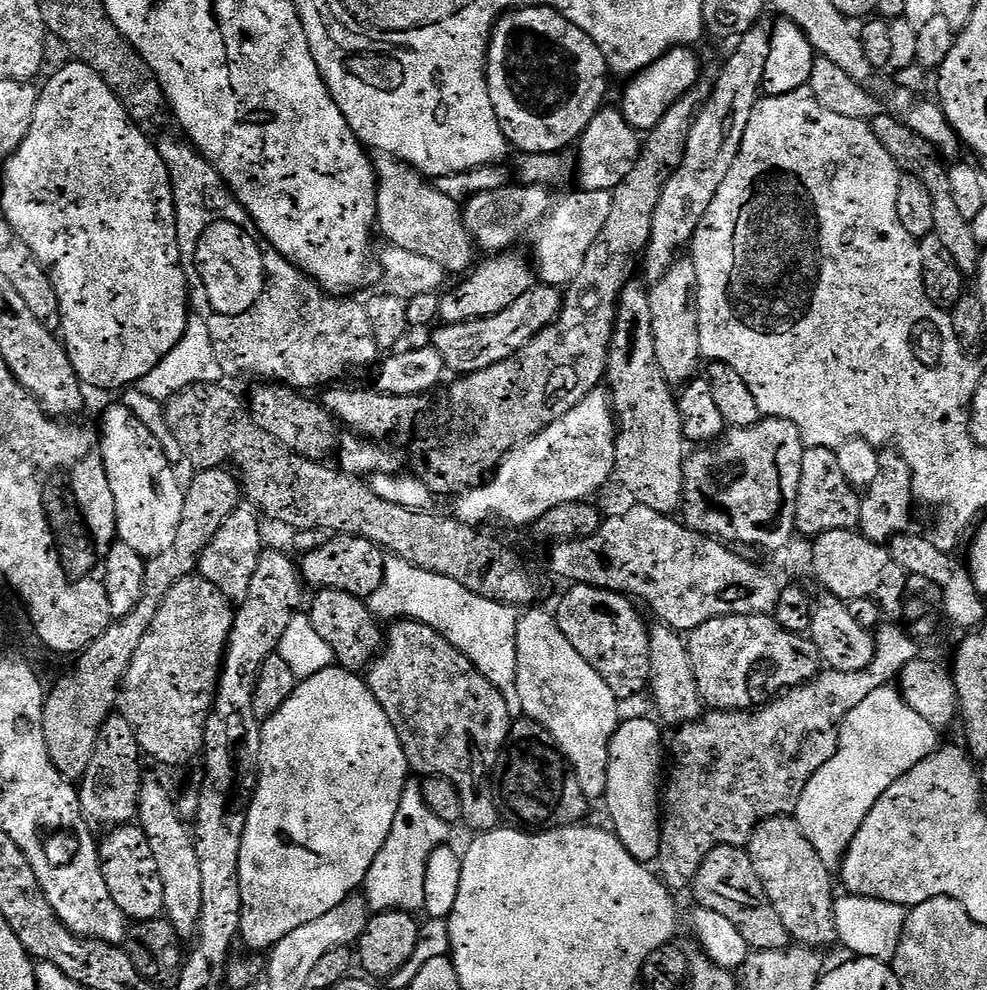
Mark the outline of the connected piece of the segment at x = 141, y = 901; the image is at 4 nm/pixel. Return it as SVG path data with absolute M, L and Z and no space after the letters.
M132 822L113 827L109 832L112 833L101 839L98 847L102 878L106 878L112 899L131 921L157 919L164 911L165 894L162 874L158 874L146 834Z

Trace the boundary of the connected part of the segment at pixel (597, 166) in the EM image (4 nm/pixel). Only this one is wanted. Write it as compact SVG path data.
M601 107L599 112L590 118L590 126L580 135L578 141L578 163L575 170L575 183L586 192L611 192L626 179L626 174L634 170L642 147L641 133L626 122L619 107Z

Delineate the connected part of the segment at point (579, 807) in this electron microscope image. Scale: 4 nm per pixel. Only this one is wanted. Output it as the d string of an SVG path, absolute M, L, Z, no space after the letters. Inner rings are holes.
M549 732L544 736L524 736L524 740L508 740L504 743L494 769L494 795L503 819L509 825L519 826L524 830L571 828L585 819L584 815L590 807L590 801L578 782L576 772L560 753Z

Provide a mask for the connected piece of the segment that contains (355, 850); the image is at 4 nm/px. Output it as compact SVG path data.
M333 666L314 674L309 680L300 680L294 694L286 698L286 706L263 721L260 729L260 782L256 786L256 796L248 808L246 834L242 838L240 855L242 918L239 939L242 944L244 940L245 946L256 952L267 953L275 944L282 942L290 930L298 930L298 926L306 926L306 922L322 918L322 914L334 910L338 902L353 895L363 885L370 866L374 866L378 850L382 850L382 846L386 846L386 838L390 838L390 826L394 826L394 814L398 814L402 790L410 779L408 759L402 750L402 742L398 742L398 734L394 734L394 726L390 726L390 718L386 718L386 710L382 710L380 701L374 698L371 687L365 681L363 684L356 676L359 675L355 671Z

